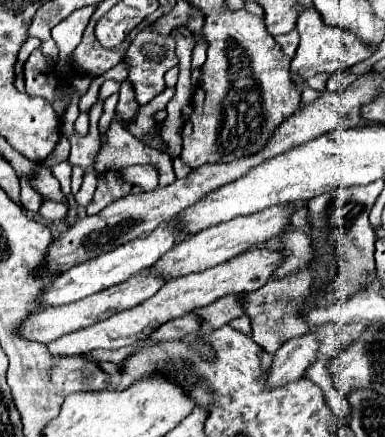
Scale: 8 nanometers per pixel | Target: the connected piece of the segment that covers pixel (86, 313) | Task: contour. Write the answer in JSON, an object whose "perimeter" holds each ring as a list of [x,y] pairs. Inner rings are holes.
{"perimeter":[[[146,271],[144,273],[138,273],[134,277],[130,277],[128,281],[124,281],[122,285],[114,285],[110,289],[104,289],[102,293],[96,293],[96,295],[90,295],[82,301],[76,301],[76,303],[70,303],[70,305],[60,305],[60,307],[54,307],[54,309],[38,309],[34,313],[30,313],[22,323],[20,327],[16,329],[16,333],[26,339],[26,341],[36,341],[36,343],[50,343],[66,333],[72,333],[74,329],[84,329],[86,325],[94,325],[118,311],[124,311],[124,309],[130,309],[134,305],[138,305],[140,301],[144,301],[146,297],[152,297],[166,281],[150,281],[150,277],[146,277]]]}

